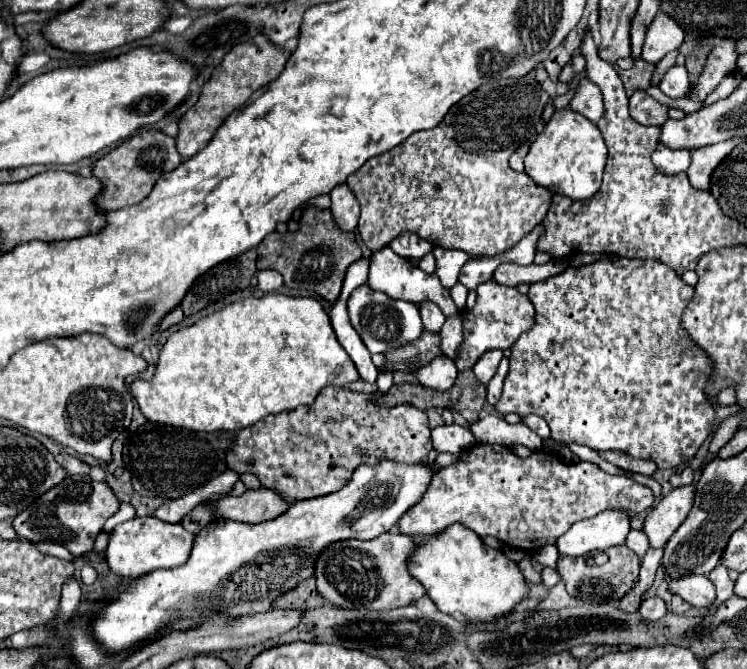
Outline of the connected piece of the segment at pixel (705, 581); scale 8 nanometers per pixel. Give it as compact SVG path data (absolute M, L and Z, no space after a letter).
M687 576L685 580L673 580L671 590L695 608L709 608L709 604L715 602L715 586L707 576Z

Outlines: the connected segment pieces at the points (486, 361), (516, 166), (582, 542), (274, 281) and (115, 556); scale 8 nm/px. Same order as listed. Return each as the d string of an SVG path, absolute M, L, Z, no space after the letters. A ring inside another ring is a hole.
M489 350L489 352L485 352L485 356L481 356L481 360L473 366L475 376L477 376L483 384L487 384L487 382L495 376L501 358L503 358L503 352L501 352L501 350Z
M523 144L523 146L519 146L519 148L517 148L517 150L511 154L509 164L511 164L511 168L513 168L513 170L523 172L523 158L525 158L527 150L529 150L529 146L527 146L527 144Z
M605 510L599 516L575 522L559 540L557 548L563 556L583 556L609 546L625 544L631 530L629 512Z
M261 270L257 278L259 278L259 288L263 292L275 292L283 286L283 278L277 270Z
M155 516L133 518L111 530L105 560L109 568L123 578L143 576L157 568L173 568L177 564L185 564L193 548L193 538L195 534L187 532L181 524L167 524Z

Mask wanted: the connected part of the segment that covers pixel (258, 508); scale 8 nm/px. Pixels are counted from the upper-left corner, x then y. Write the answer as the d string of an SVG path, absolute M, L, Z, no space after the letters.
M275 488L247 490L243 496L223 498L215 506L215 518L229 518L241 522L265 522L283 514L291 504Z

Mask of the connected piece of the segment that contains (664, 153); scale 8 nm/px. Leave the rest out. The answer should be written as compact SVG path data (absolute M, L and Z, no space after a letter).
M657 146L657 150L653 152L653 164L663 174L687 172L687 168L691 164L691 154L689 152L673 152L665 146Z

